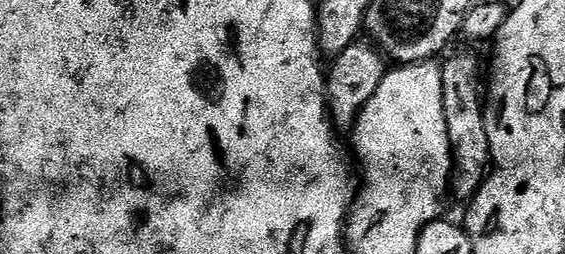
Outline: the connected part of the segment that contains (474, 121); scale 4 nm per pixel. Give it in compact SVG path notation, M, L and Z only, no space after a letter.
M453 56L441 64L443 82L443 114L447 122L449 145L453 151L453 174L451 188L462 202L477 195L481 183L489 174L489 139L483 107L483 68L473 56Z

